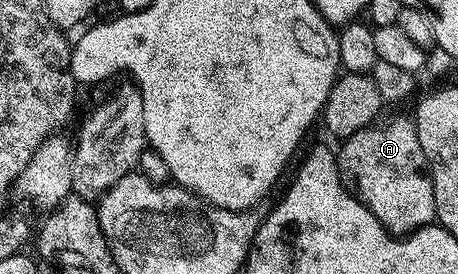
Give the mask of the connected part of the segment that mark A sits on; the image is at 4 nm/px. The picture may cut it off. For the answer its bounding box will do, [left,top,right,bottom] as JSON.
[338,116,436,235]

